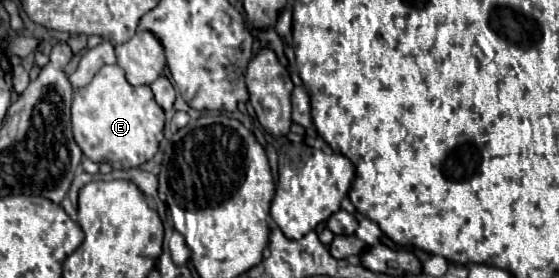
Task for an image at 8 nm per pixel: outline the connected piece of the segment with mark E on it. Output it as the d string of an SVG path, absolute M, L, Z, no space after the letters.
M113 64L103 66L87 86L77 88L73 94L71 124L73 138L89 160L97 164L109 162L115 170L123 170L141 166L155 156L163 140L165 114L149 86L131 86L125 80L125 72Z

